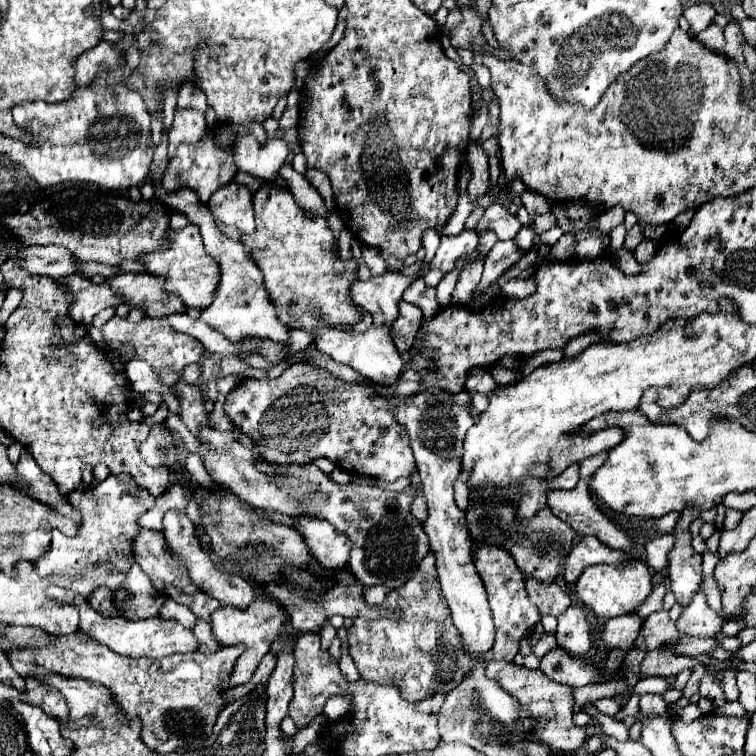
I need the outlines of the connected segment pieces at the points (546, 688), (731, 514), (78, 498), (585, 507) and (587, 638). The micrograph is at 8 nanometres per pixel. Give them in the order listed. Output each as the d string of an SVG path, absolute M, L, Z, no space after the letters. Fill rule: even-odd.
M489 660L485 666L485 676L493 678L505 692L509 692L521 704L521 710L531 714L531 718L543 722L533 730L535 740L547 744L553 752L573 752L583 744L585 728L573 724L573 696L569 686L549 680L541 670L529 670L505 660Z
M728 508L724 517L725 530L735 529L739 525L742 517L743 513L739 510Z
M110 474L95 488L73 490L65 498L81 514L81 526L73 538L67 538L59 530L51 530L49 550L33 562L33 568L39 572L39 576L61 574L65 578L79 580L83 578L81 572L87 566L115 564L123 558L131 558L131 540L139 532L137 518L155 502L155 498L145 488L137 486L135 480L127 474Z
M608 451L601 452L597 456L592 456L591 458L585 459L580 463L580 479L577 483L577 486L573 488L573 490L551 490L549 494L547 494L547 506L551 508L551 512L555 514L555 516L559 516L563 522L567 522L567 524L571 524L571 528L575 530L575 532L579 532L581 536L585 536L585 534L591 534L591 536L597 536L603 544L607 544L609 548L615 548L615 550L621 550L621 552L627 552L629 556L633 556L633 558L639 558L639 550L637 550L637 546L635 546L635 542L633 542L633 538L631 536L627 536L625 532L621 532L605 514L601 514L599 510L597 510L597 506L595 506L595 502L591 500L591 496L589 496L588 490L588 481L589 478L599 466L603 465L603 462L607 459Z
M569 606L563 612L563 616L559 616L555 636L557 636L559 648L563 648L565 652L571 652L571 656L581 656L589 652L593 640L591 640L591 630L583 608Z

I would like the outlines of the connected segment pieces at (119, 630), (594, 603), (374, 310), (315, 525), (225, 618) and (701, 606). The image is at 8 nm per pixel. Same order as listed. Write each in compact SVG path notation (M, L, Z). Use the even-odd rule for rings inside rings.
M55 584L47 586L45 588L47 596L57 600L57 602L73 602L77 608L79 608L79 630L89 634L93 640L101 642L103 646L107 646L109 650L117 652L117 654L123 654L123 656L131 656L131 658L141 658L141 656L147 656L151 660L161 660L165 656L171 656L171 654L177 654L177 652L193 652L197 650L199 642L195 640L193 632L189 628L183 628L179 622L175 620L161 620L161 618L147 618L147 620L125 620L125 618L111 618L111 616L101 616L99 612L95 612L83 594L73 594L65 588L59 588Z
M629 560L627 564L595 564L587 566L575 584L577 596L601 618L631 614L651 592L651 574L645 562Z
M395 272L373 276L367 282L353 280L351 298L357 306L371 312L375 324L391 324L397 316L397 302L411 282L413 278Z
M299 516L299 532L303 534L303 540L307 542L311 554L319 560L321 566L327 570L345 568L349 564L349 552L351 552L351 540L337 532L329 522Z
M259 596L255 598L245 610L237 610L233 606L221 606L217 608L213 614L211 614L211 630L213 630L213 636L215 640L219 642L219 646L235 646L235 644L243 644L245 646L245 652L237 658L235 662L235 668L231 672L231 678L225 678L219 688L225 690L225 688L233 688L233 686L239 686L239 684L245 684L251 680L255 668L259 666L261 658L269 652L271 648L271 642L279 636L281 632L281 624L287 620L287 614L285 610L281 610L281 606L271 600L271 598L265 598L265 596ZM265 604L271 604L273 606L273 618L271 618L271 608L269 608L269 618L267 618L267 608Z
M705 588L695 594L693 602L683 610L681 618L677 620L677 630L681 636L701 636L713 638L721 630L721 618L709 610L705 600Z

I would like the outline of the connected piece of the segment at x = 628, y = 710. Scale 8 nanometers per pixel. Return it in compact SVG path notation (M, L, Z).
M633 695L629 698L626 708L619 711L617 716L614 716L613 719L621 721L626 716L633 716L639 710L639 695Z

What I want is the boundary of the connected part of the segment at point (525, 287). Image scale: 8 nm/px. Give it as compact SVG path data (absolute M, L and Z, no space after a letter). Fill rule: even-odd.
M511 278L507 284L501 286L501 292L505 298L525 298L535 292L535 280L533 278Z

